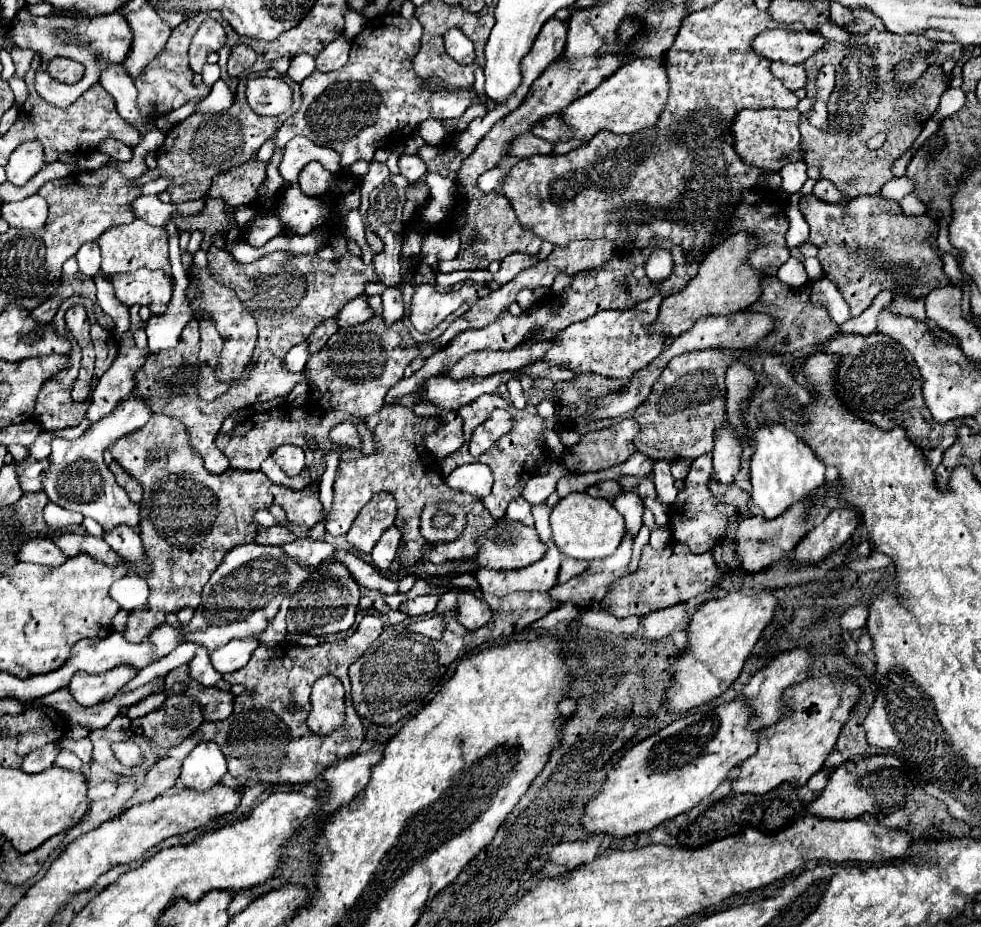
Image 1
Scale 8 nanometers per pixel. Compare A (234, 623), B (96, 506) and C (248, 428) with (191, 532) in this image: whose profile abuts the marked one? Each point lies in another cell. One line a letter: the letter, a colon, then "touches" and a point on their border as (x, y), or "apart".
A: touches (217, 565)
B: touches (131, 432)
C: touches (243, 470)

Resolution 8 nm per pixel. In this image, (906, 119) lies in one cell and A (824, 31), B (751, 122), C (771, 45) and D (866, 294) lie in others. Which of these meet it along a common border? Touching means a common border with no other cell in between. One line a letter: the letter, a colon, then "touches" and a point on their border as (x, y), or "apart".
A: touches (841, 41)
B: touches (800, 140)
C: touches (815, 51)
D: touches (865, 194)

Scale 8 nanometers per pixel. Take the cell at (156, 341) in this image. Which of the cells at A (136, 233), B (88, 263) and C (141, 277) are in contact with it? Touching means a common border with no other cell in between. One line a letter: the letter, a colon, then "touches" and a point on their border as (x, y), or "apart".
A: touches (168, 250)
B: apart
C: touches (171, 296)

